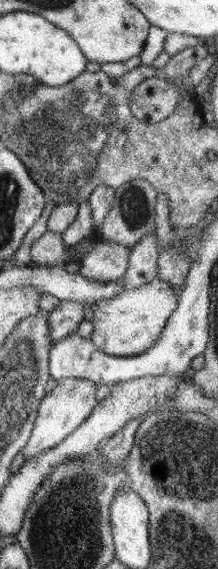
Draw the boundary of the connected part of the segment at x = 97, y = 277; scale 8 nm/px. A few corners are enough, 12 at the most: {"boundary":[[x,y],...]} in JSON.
{"boundary":[[103,241],[80,259],[90,281],[122,281],[131,250]]}

